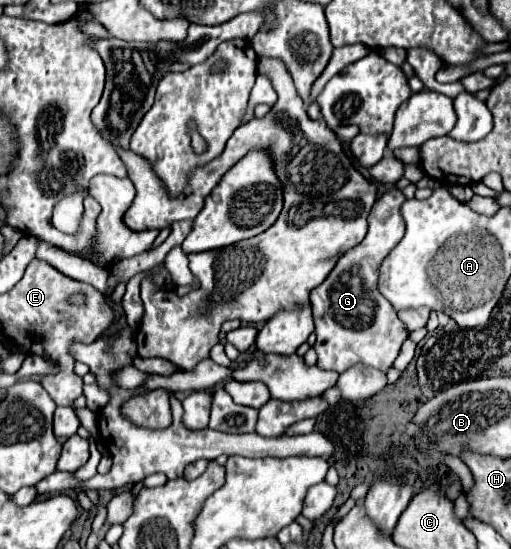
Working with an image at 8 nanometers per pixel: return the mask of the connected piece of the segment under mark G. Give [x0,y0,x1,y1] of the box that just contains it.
[310,189,408,373]

